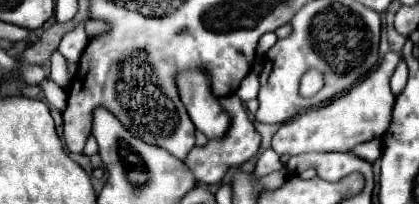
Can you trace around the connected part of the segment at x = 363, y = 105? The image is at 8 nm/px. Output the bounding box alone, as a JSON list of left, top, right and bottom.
[273,52,401,156]

